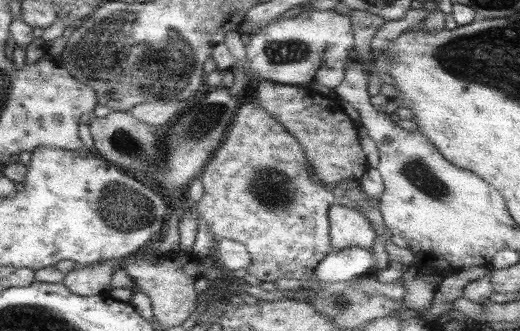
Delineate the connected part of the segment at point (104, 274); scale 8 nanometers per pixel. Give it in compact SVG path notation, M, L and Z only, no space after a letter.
M103 261L96 265L77 266L65 274L62 283L80 296L106 294L113 289L111 278L114 271L109 262L104 264Z

